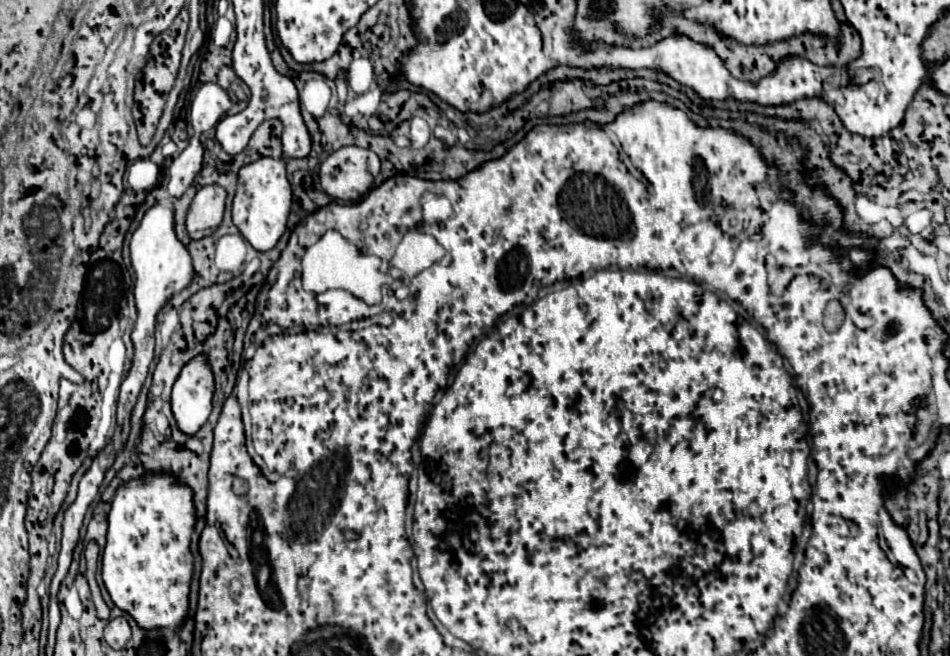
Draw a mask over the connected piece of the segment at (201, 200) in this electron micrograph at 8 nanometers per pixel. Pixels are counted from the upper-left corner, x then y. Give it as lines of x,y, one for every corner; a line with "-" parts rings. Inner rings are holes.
203,186
187,212
187,234
193,240
201,240
211,236
221,220
223,220
223,210
225,210
225,198
227,192
221,186

